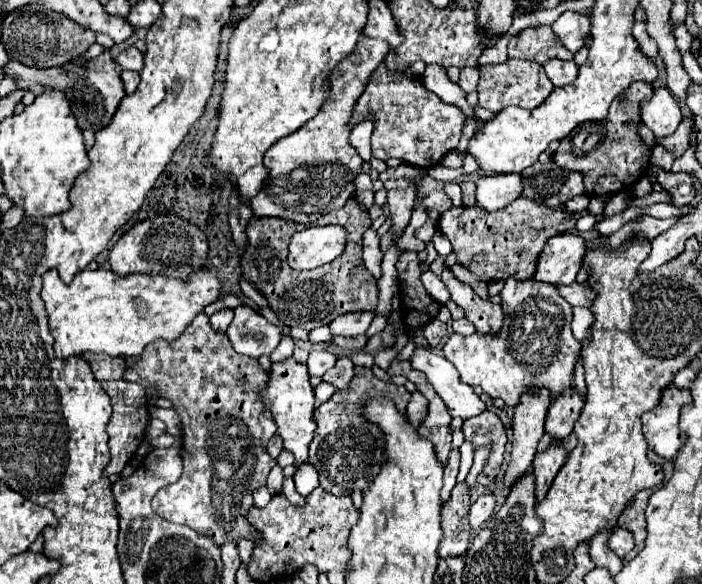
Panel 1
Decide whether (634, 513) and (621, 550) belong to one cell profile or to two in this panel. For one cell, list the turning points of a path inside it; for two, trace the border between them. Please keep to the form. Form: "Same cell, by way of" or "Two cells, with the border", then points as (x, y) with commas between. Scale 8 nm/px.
Two cells, with the border (617, 526), (621, 528), (626, 528), (634, 536), (635, 551)

